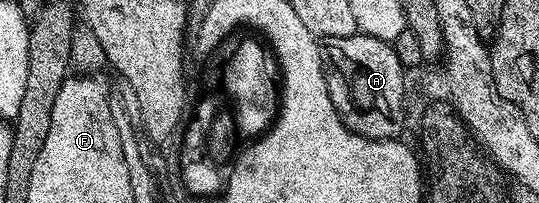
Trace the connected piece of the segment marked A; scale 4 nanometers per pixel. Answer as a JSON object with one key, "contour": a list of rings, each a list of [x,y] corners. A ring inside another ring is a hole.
{"contour":[[[357,34],[350,36],[350,42],[338,42],[336,48],[332,54],[326,52],[324,76],[328,79],[330,102],[334,102],[342,122],[352,132],[371,140],[397,139],[404,128],[406,69],[398,62],[391,43]]]}

